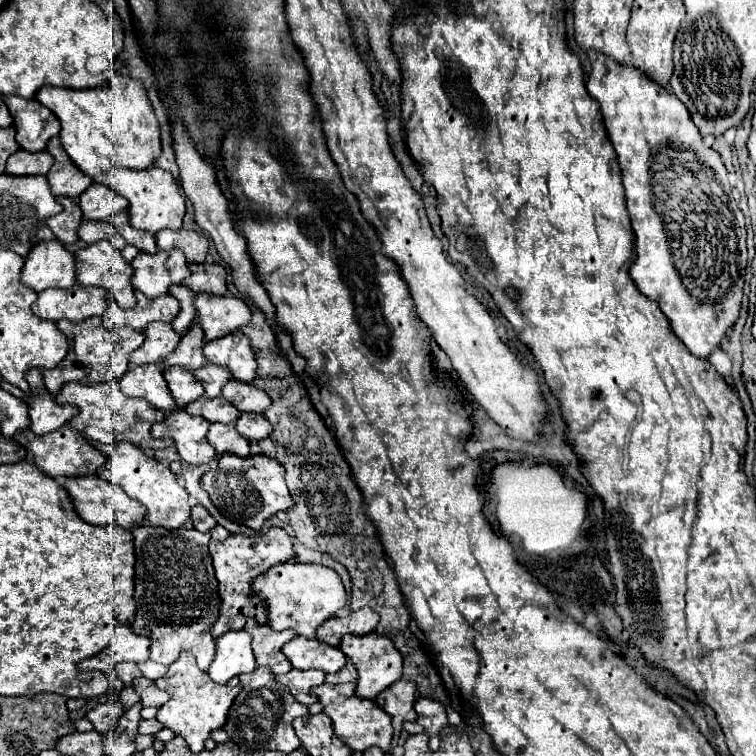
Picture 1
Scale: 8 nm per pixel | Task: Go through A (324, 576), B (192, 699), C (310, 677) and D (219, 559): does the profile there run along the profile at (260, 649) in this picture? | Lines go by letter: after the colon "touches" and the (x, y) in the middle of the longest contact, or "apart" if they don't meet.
A: touches (281, 630)
B: apart
C: touches (283, 674)
D: touches (247, 619)

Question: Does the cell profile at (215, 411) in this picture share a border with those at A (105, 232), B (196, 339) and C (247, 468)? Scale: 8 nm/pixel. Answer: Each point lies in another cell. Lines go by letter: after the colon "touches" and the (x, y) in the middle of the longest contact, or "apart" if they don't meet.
A: apart
B: apart
C: apart

